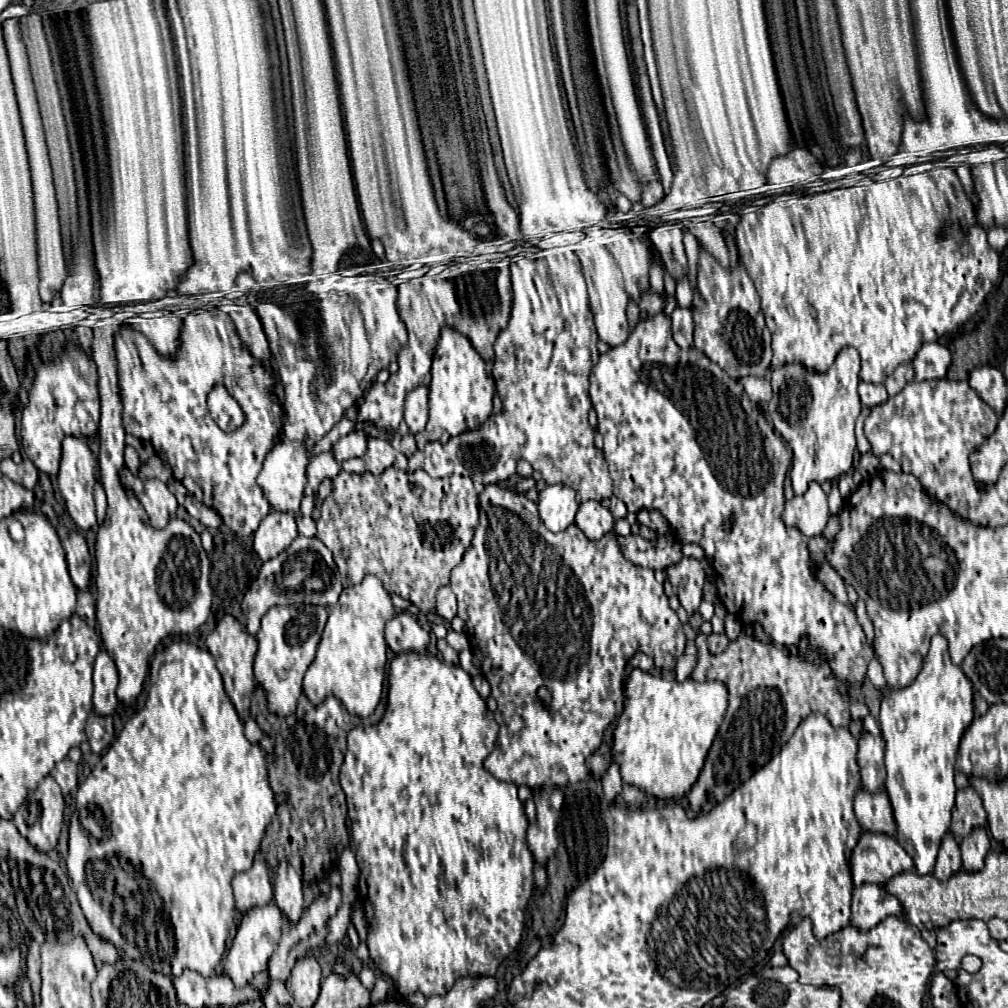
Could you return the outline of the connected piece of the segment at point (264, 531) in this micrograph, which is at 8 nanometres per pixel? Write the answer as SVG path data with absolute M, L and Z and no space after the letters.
M272 510L254 532L254 550L266 562L286 550L296 536L294 512Z

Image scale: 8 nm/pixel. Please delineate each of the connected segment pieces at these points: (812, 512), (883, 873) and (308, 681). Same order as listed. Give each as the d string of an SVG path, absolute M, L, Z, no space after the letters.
M812 482L804 496L794 496L792 500L786 500L782 518L788 528L796 528L804 536L818 536L830 518L828 500L820 484Z
M864 832L852 852L854 886L886 884L900 872L910 872L914 862L906 850L886 834Z
M366 576L360 584L342 590L340 600L332 606L314 662L304 676L304 694L312 704L320 704L330 692L354 716L370 716L382 696L386 676L384 626L394 618L394 604L390 592L376 576Z

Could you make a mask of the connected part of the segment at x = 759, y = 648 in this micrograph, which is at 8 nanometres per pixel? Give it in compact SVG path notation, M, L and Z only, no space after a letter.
M704 634L696 636L694 646L696 666L692 680L720 680L728 688L728 712L708 752L706 764L688 794L694 812L702 812L708 800L724 800L742 784L742 774L744 780L748 780L760 770L780 752L810 712L824 714L832 726L850 724L850 692L826 662L814 664L800 654L792 654L788 648L764 644L748 634L740 634L722 654L710 654Z

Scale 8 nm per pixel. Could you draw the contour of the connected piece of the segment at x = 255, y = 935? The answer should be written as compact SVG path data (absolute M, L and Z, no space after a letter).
M270 902L270 904L262 906L262 908L252 908L252 910L248 910L244 914L244 918L242 918L242 922L238 926L238 932L236 932L236 936L232 940L230 952L226 954L226 964L224 964L226 974L232 978L232 982L236 986L246 986L248 982L252 982L252 978L256 974L260 974L268 966L268 960L276 952L282 928L286 924L288 924L286 914L274 902Z

